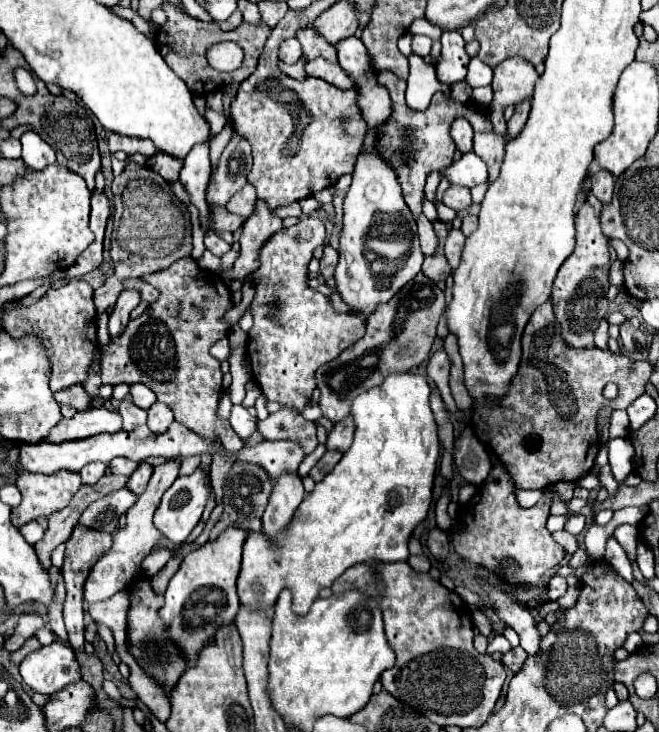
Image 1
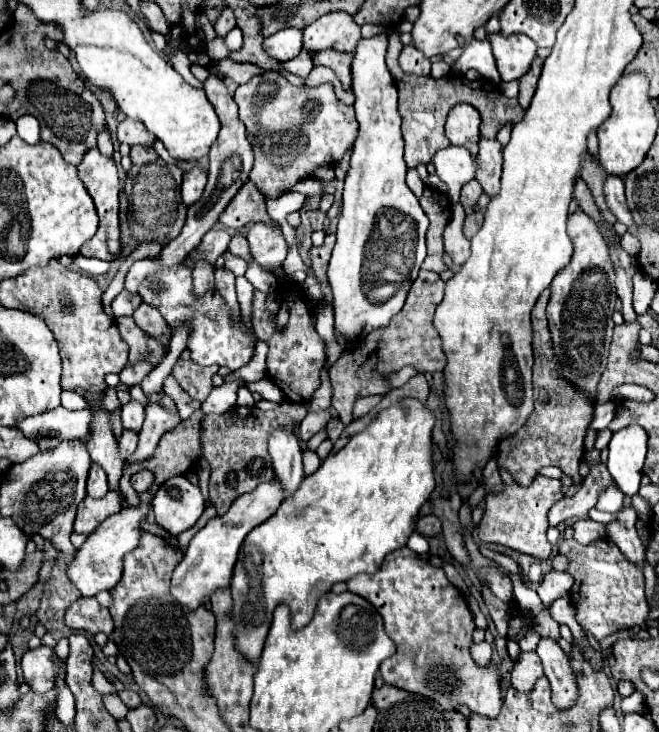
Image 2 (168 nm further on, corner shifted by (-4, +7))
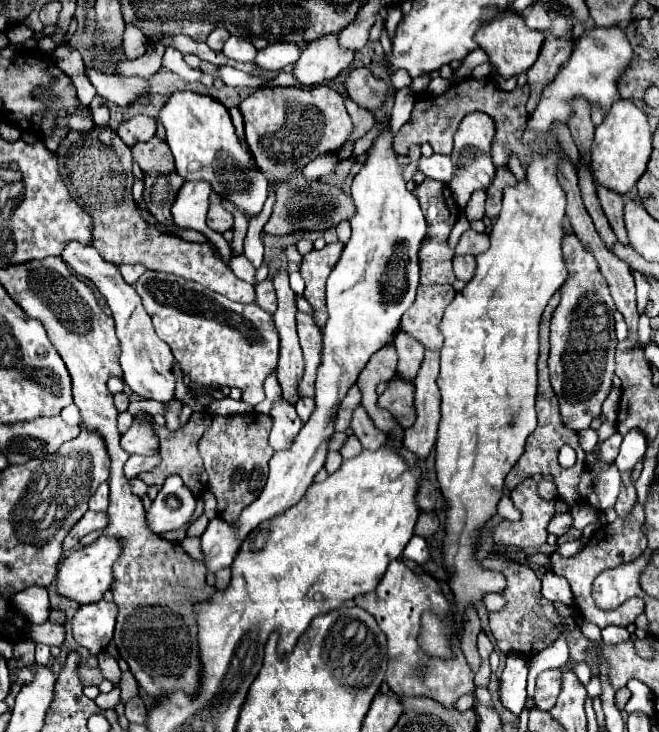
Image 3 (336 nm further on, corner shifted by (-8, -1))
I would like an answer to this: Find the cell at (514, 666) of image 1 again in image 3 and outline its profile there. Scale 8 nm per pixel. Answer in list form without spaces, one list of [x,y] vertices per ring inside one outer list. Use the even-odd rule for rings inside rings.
[[[551,669],[551,671],[543,671],[537,677],[537,689],[535,689],[535,703],[541,711],[549,711],[559,697],[561,691],[561,671],[559,669]]]

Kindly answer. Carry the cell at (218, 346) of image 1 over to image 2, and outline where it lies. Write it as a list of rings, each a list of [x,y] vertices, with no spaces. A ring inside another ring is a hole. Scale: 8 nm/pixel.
[[[171,267],[169,271],[163,271],[155,277],[145,279],[139,287],[139,295],[145,303],[157,307],[163,315],[163,319],[171,325],[177,327],[183,321],[191,323],[191,335],[187,341],[187,347],[191,351],[191,359],[199,365],[227,365],[229,369],[237,371],[239,367],[247,365],[251,355],[253,355],[253,343],[245,335],[243,321],[237,325],[232,322],[232,309],[227,307],[223,297],[219,295],[217,289],[209,289],[203,299],[193,299],[193,285],[191,285],[191,271],[183,267]]]

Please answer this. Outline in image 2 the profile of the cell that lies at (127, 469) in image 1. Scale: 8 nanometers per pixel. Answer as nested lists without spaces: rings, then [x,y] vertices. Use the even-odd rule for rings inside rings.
[[[125,429],[123,435],[121,435],[121,439],[119,439],[119,455],[123,459],[127,459],[129,455],[133,455],[135,449],[137,449],[137,433]]]

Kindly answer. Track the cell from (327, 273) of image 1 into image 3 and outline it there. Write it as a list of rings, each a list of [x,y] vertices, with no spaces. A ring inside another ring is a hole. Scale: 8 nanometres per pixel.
[[[327,243],[321,251],[311,251],[303,257],[301,263],[301,277],[305,281],[305,299],[313,307],[313,319],[319,327],[327,321],[327,307],[325,307],[325,281],[333,267],[337,265],[343,251],[343,243]]]

